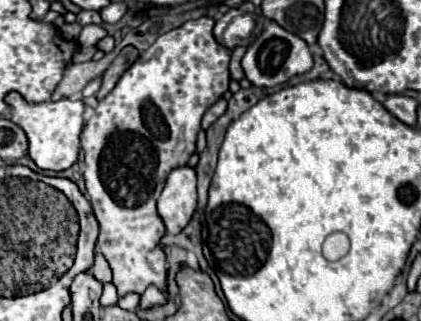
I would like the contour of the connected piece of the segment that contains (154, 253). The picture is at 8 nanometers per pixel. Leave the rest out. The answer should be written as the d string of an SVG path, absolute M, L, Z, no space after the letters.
M207 16L189 20L183 26L159 36L140 56L139 60L125 70L117 86L99 102L93 116L87 120L81 134L81 148L85 154L85 184L91 206L101 226L99 248L113 270L113 284L119 296L137 292L143 294L147 286L163 290L167 286L165 252L161 250L161 238L165 226L157 216L157 198L167 182L171 170L181 168L195 154L197 132L201 130L203 114L229 90L229 56L231 52L215 42L211 34L215 22Z

